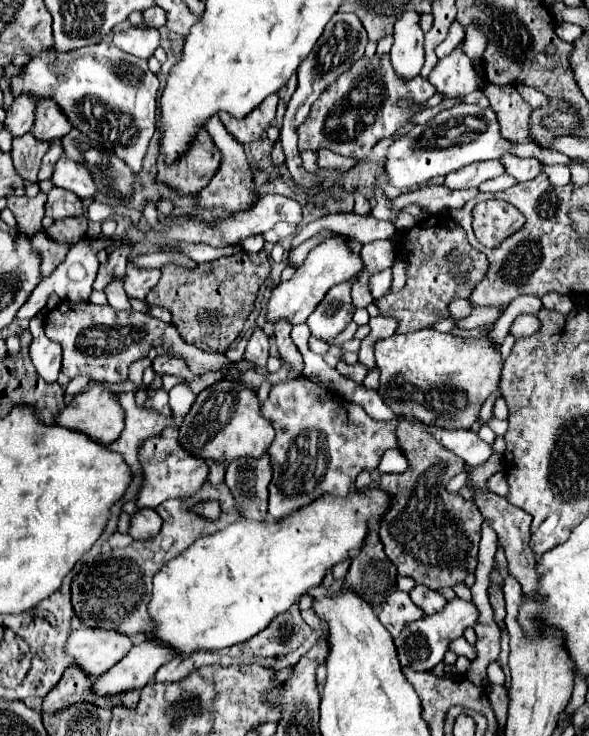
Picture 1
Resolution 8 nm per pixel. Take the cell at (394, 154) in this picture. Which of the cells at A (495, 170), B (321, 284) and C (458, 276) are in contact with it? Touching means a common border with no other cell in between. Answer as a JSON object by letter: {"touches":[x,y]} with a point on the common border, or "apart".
{"A":{"touches":[471,163]},"B":"apart","C":"apart"}

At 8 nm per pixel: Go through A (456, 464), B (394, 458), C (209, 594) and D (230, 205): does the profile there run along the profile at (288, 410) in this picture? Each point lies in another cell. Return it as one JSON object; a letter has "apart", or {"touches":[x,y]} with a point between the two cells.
{"A":{"touches":[395,433]},"B":{"touches":[381,456]},"C":{"touches":[311,503]},"D":"apart"}

